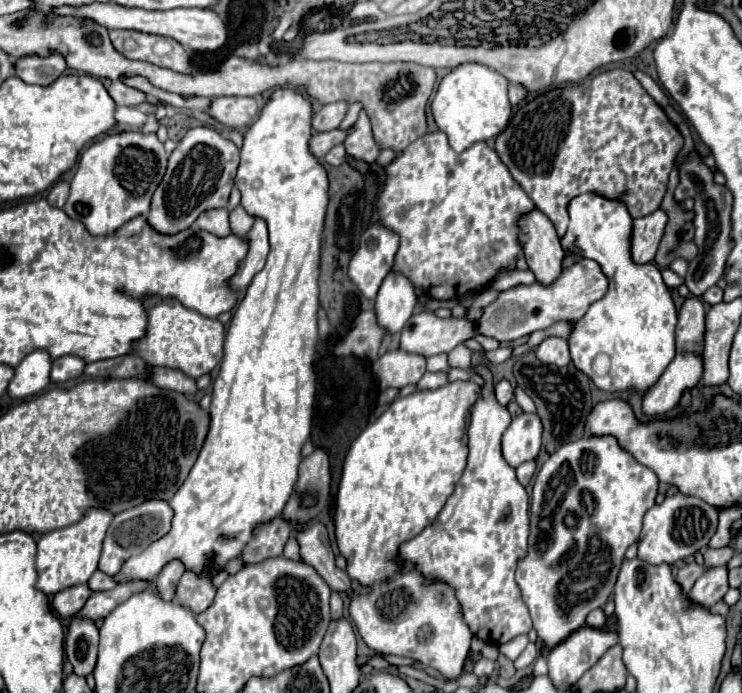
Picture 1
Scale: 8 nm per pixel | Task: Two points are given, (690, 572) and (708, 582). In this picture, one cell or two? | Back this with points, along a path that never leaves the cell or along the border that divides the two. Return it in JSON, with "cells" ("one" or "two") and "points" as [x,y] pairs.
{"cells":"two","points":[[687,596],[693,585],[697,582],[697,579],[706,570]]}

